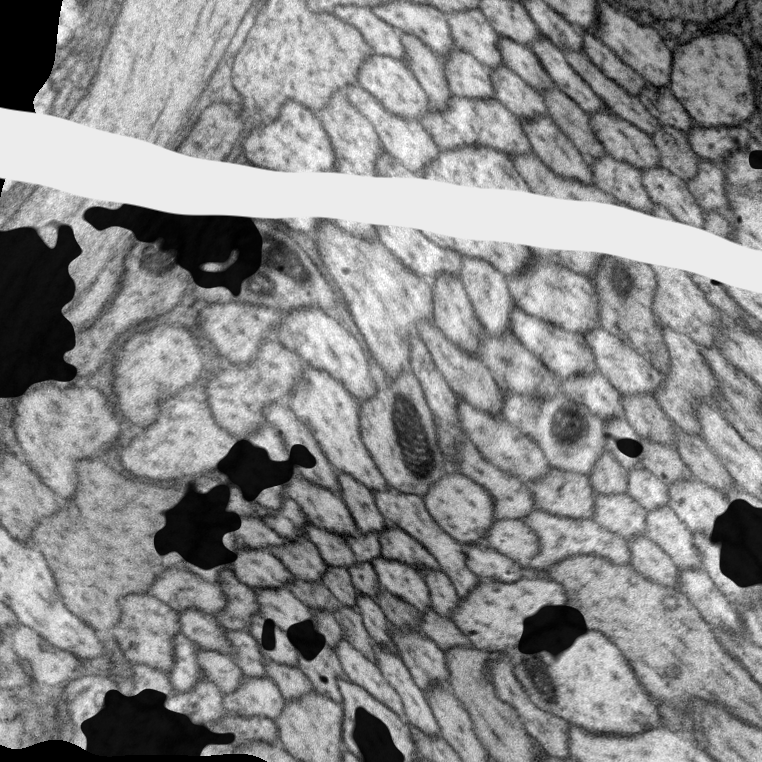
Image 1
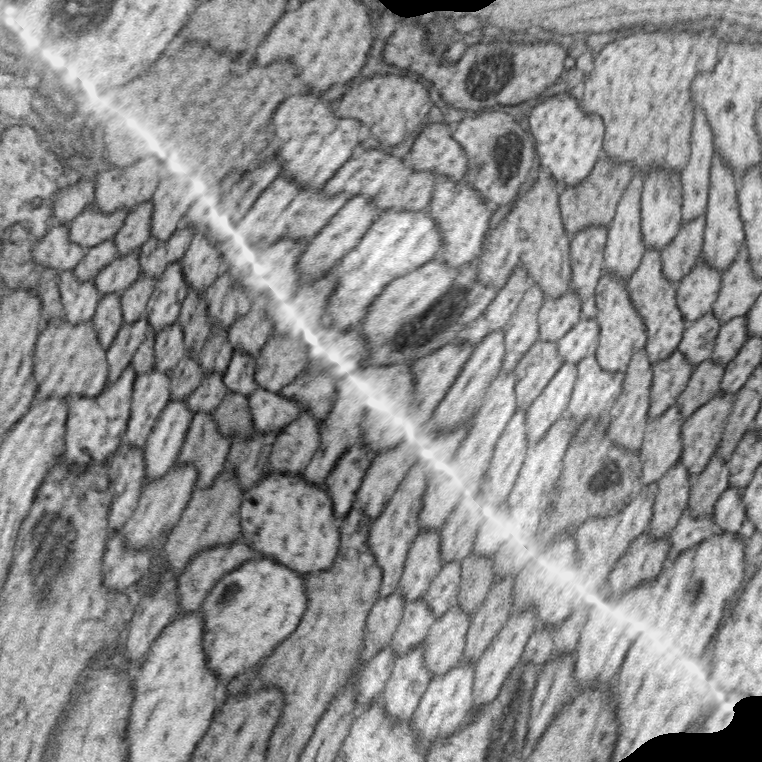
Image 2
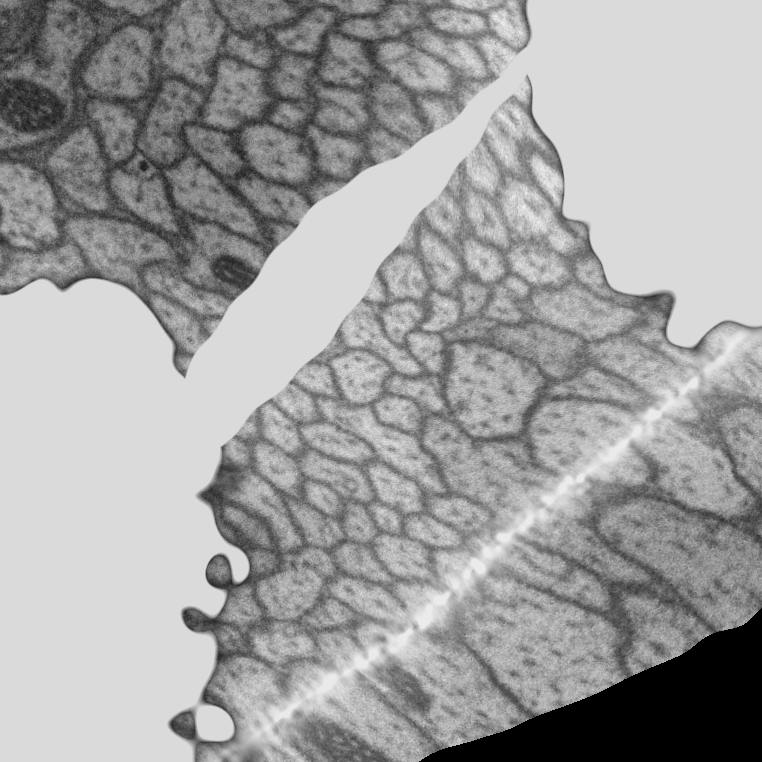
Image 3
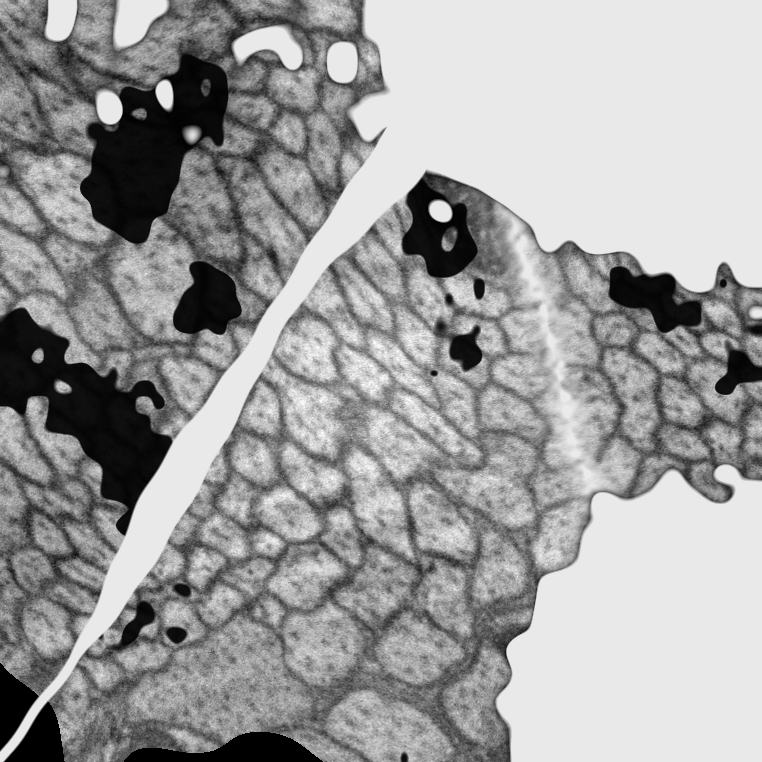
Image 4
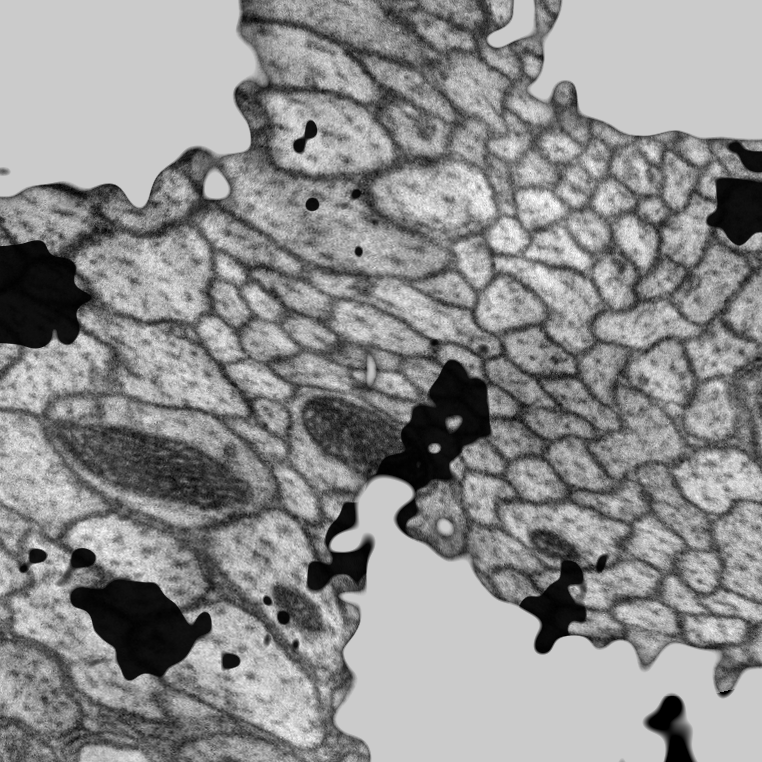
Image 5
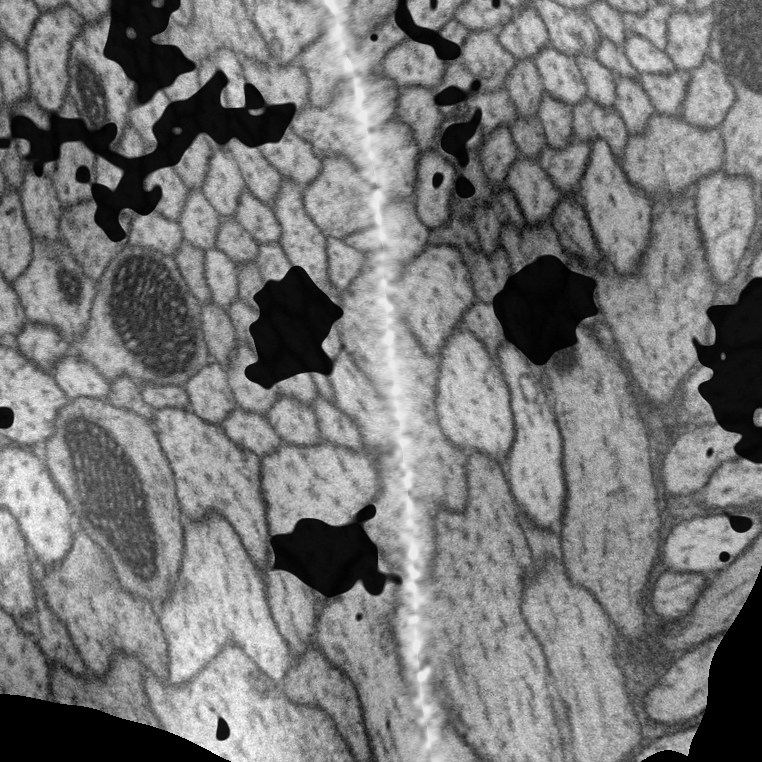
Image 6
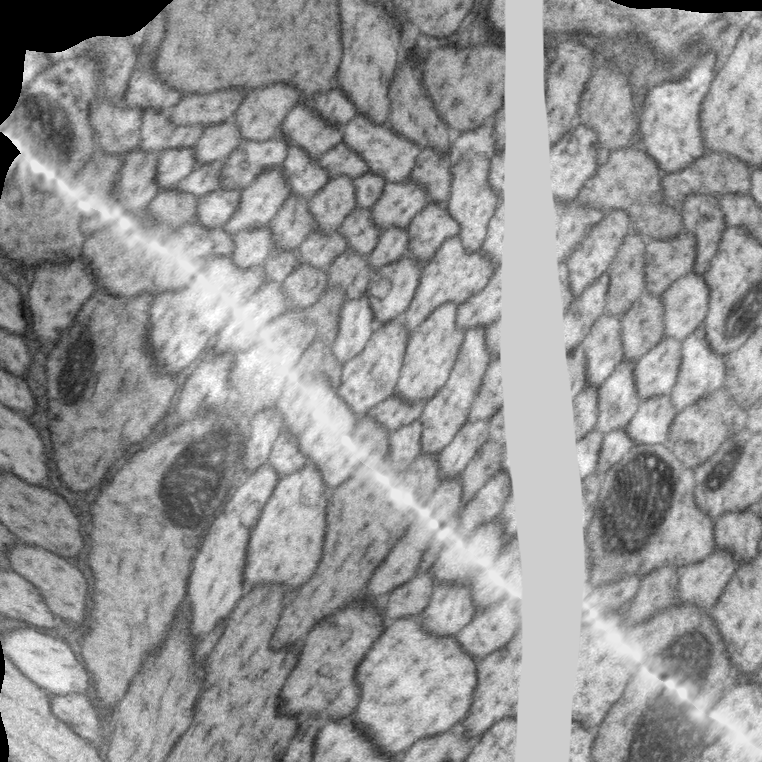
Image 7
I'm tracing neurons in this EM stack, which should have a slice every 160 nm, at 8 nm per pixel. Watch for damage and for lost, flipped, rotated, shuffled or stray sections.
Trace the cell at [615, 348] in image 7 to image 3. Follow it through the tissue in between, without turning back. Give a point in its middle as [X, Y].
[277, 428]

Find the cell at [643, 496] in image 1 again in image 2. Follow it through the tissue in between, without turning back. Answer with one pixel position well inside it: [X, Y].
[443, 593]

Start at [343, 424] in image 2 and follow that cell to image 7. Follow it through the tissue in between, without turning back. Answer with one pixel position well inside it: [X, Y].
[451, 276]

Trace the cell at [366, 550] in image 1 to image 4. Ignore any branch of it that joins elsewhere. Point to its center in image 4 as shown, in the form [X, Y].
[256, 458]

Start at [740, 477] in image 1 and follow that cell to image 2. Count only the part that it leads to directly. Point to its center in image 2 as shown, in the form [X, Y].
[503, 655]

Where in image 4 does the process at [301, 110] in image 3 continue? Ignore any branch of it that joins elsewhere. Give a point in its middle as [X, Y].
[271, 545]

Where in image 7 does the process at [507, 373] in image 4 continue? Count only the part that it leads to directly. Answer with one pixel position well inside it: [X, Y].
[685, 304]

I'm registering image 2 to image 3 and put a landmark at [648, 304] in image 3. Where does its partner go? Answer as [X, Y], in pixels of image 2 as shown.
[128, 480]

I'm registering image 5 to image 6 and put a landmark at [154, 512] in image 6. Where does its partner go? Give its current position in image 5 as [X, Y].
[163, 431]

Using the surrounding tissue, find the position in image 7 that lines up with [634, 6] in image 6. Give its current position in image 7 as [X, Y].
[172, 143]

